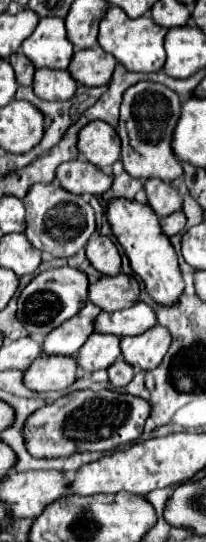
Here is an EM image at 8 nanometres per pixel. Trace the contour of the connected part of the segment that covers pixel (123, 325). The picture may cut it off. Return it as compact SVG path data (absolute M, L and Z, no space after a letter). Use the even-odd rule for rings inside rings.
M138 301L136 305L132 305L124 311L112 311L112 313L102 311L96 317L96 329L94 331L126 337L140 335L140 333L152 329L154 325L158 325L156 311L150 305Z

